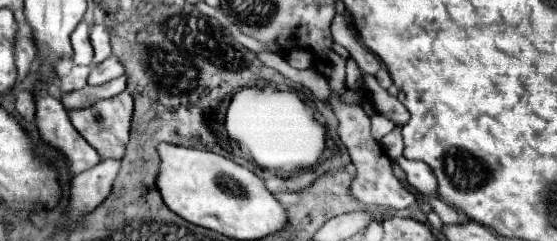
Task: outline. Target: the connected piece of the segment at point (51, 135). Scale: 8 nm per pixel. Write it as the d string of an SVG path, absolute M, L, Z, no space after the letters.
M37 97L37 127L41 137L67 155L69 169L81 173L101 161L101 155L71 125L65 105L53 97Z

